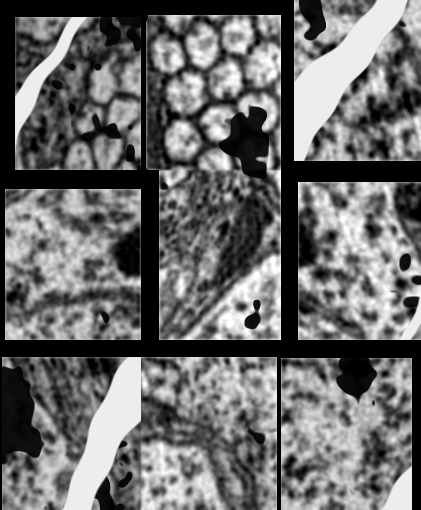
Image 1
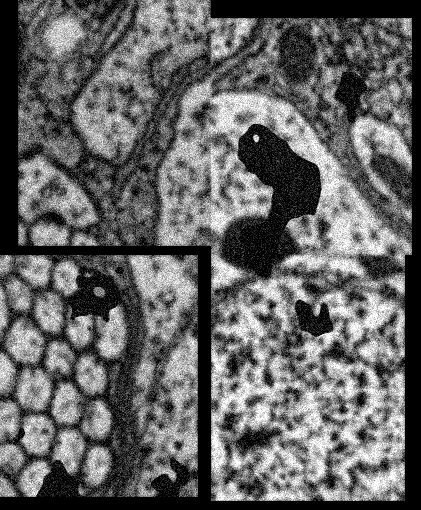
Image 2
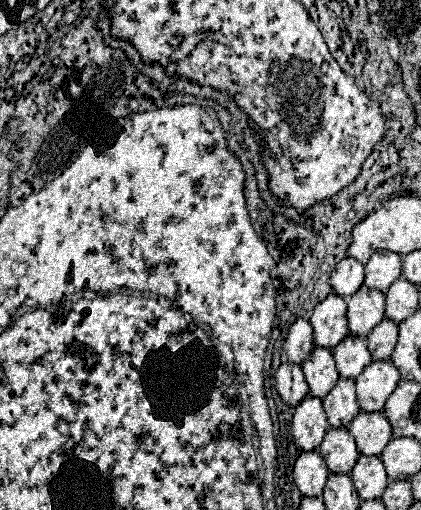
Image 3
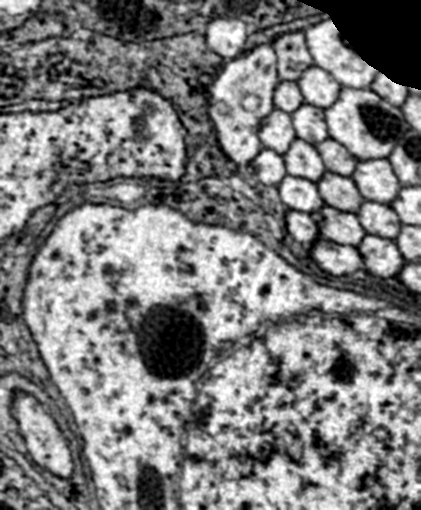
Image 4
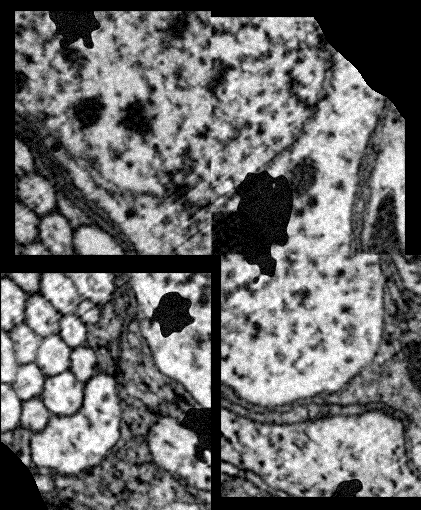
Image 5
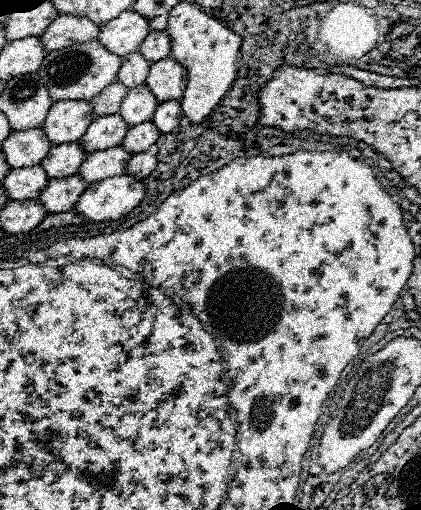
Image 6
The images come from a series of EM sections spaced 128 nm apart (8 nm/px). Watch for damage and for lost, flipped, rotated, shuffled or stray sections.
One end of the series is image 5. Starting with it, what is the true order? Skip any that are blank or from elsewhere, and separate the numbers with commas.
5, 6, 2, 4, 1, 3

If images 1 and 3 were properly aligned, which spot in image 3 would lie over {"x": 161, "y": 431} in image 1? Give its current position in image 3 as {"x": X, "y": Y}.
{"x": 183, "y": 86}

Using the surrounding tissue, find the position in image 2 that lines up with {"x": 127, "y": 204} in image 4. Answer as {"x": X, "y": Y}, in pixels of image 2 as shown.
{"x": 178, "y": 137}

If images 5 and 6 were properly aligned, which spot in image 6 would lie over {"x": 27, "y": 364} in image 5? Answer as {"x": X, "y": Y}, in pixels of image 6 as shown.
{"x": 129, "y": 79}

